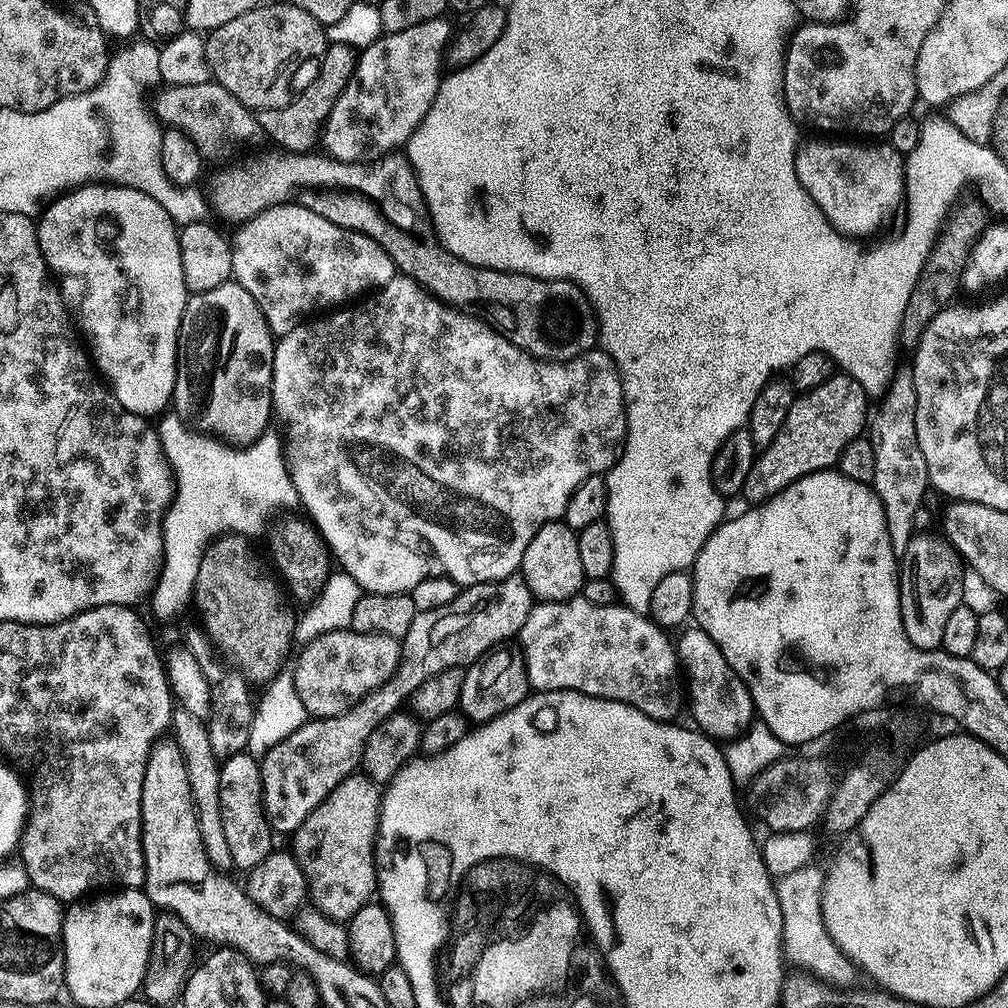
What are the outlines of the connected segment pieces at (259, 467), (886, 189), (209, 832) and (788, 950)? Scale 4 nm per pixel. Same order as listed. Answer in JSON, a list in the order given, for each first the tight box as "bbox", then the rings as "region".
[{"bbox":[151,414,297,620],"region":[[[175,414],[159,417],[158,431],[160,446],[174,477],[174,491],[171,503],[165,509],[162,519],[164,551],[158,569],[158,579],[151,589],[152,610],[160,620],[172,620],[193,599],[196,590],[196,571],[204,557],[204,549],[221,534],[239,534],[249,538],[264,528],[271,512],[288,508],[297,503],[296,487],[292,485],[289,465],[284,465],[284,448],[272,430],[264,431],[247,446],[233,446],[212,434],[193,430]]]},{"bbox":[794,138,905,238],"region":[[[820,138],[824,140],[808,140],[799,145],[796,150],[796,157],[794,158],[794,170],[798,174],[798,182],[806,190],[806,194],[810,194],[810,198],[814,198],[816,205],[822,210],[825,218],[833,224],[837,230],[843,232],[846,236],[853,238],[864,238],[867,232],[872,232],[884,219],[887,218],[888,212],[892,212],[901,205],[904,194],[904,162],[905,157],[899,152],[892,149],[891,144],[887,142],[852,142],[856,144],[835,144],[835,139]]]},{"bbox":[170,706,232,869],"region":[[[176,706],[172,709],[170,736],[178,746],[186,766],[187,786],[190,788],[192,809],[195,811],[204,854],[213,869],[231,869],[232,842],[226,838],[226,826],[220,813],[220,762],[214,754],[214,746],[210,746],[208,725],[205,721],[194,718],[194,714],[190,714],[186,709]]]},{"bbox":[775,864,858,986],"region":[[[807,864],[794,874],[786,874],[775,881],[776,898],[782,910],[782,942],[789,965],[797,964],[801,973],[828,986],[852,986],[858,977],[858,969],[850,957],[836,945],[826,928],[823,914],[825,869]]]}]

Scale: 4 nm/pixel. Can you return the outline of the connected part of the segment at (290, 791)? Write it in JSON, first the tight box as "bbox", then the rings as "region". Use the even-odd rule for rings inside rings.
{"bbox":[259,574,534,834],"region":[[[517,574],[507,576],[501,580],[491,580],[485,584],[469,584],[454,598],[454,602],[449,602],[446,606],[438,606],[438,610],[426,610],[425,612],[417,612],[414,622],[410,622],[410,630],[406,630],[404,639],[400,641],[400,661],[394,670],[394,674],[382,686],[378,686],[366,698],[362,698],[355,706],[348,709],[347,712],[338,714],[337,716],[325,716],[323,718],[308,718],[300,728],[294,730],[289,737],[278,742],[272,749],[268,750],[259,761],[260,765],[260,803],[264,805],[264,819],[267,827],[272,827],[273,833],[288,832],[287,834],[295,834],[298,826],[302,826],[302,822],[306,822],[306,818],[310,818],[310,814],[321,802],[330,794],[330,790],[334,790],[334,786],[338,786],[338,782],[342,782],[346,777],[353,775],[361,767],[364,759],[364,747],[370,738],[370,734],[374,734],[374,730],[378,730],[378,726],[382,726],[382,722],[386,722],[386,718],[390,718],[394,713],[401,711],[405,707],[406,701],[411,697],[414,690],[418,690],[418,686],[422,686],[422,682],[426,682],[426,678],[434,678],[434,674],[442,674],[442,670],[450,670],[451,668],[464,668],[469,664],[473,664],[479,656],[485,656],[493,648],[503,645],[504,640],[508,640],[519,633],[520,628],[526,622],[526,618],[531,614],[534,607],[534,597],[532,592],[526,586],[524,577]]]}

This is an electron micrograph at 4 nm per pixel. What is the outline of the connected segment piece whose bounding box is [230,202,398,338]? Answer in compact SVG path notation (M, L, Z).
M276 204L259 212L253 220L243 221L239 228L241 229L236 237L233 235L230 240L235 283L241 284L256 299L268 328L276 338L285 336L290 330L294 330L296 324L311 317L315 313L312 311L315 310L316 304L324 308L320 310L332 310L337 306L347 305L375 289L386 286L386 282L390 282L398 274L390 254L386 254L382 246L374 242L374 238L361 232L350 232L347 228L322 218L322 214L314 214L314 210L304 207L303 204Z

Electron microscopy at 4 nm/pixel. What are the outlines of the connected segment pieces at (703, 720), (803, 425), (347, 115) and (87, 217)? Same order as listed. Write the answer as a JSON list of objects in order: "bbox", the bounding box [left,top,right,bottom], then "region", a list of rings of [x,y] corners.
[{"bbox":[674,627,753,738],"region":[[[688,627],[679,633],[680,641],[677,639],[674,647],[682,676],[684,672],[688,679],[688,700],[692,703],[695,727],[714,738],[735,738],[753,721],[752,696],[738,678],[738,674],[734,674],[734,670],[726,662],[722,650],[718,650],[714,638],[710,638],[710,634],[706,634],[701,628]]]},{"bbox":[743,374,870,502],"region":[[[833,374],[826,382],[822,382],[822,386],[809,392],[799,393],[793,399],[790,414],[786,414],[786,422],[782,422],[782,430],[778,430],[778,434],[774,434],[774,442],[770,442],[770,446],[762,449],[755,462],[752,463],[750,474],[746,474],[743,499],[752,500],[748,502],[768,500],[810,472],[835,469],[840,463],[842,450],[846,450],[849,441],[865,431],[866,421],[870,416],[868,400],[870,400],[869,393],[864,391],[863,386],[853,376],[843,374]]]},{"bbox":[320,16,454,163],"region":[[[443,16],[409,30],[382,34],[361,49],[355,70],[321,129],[320,144],[330,158],[343,163],[376,160],[407,143],[440,88],[442,51],[447,51],[454,34],[447,20]]]},{"bbox":[38,182,190,418],"region":[[[107,182],[70,187],[59,193],[48,206],[38,216],[38,246],[49,269],[58,277],[60,294],[79,331],[88,335],[87,347],[95,371],[106,381],[113,401],[127,412],[145,418],[163,413],[172,403],[176,381],[176,339],[190,295],[182,274],[177,225],[172,223],[170,214],[154,202],[154,198],[133,188]]]}]

